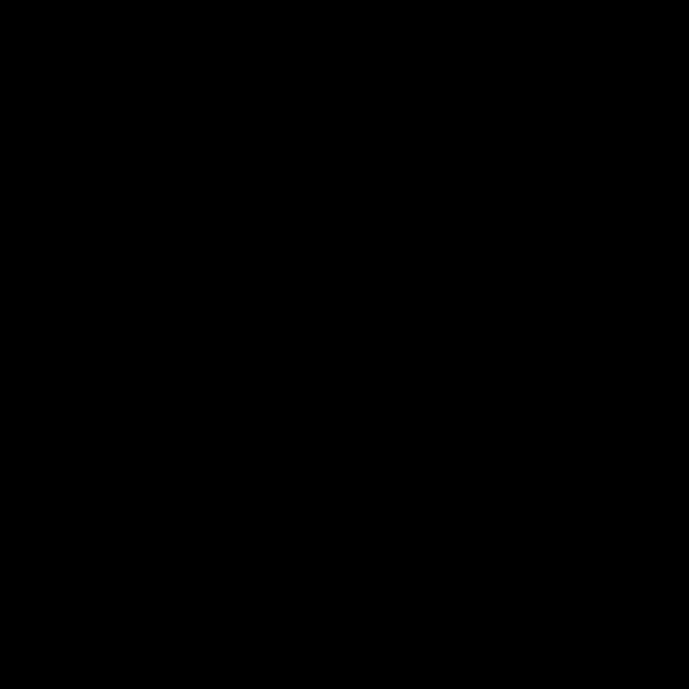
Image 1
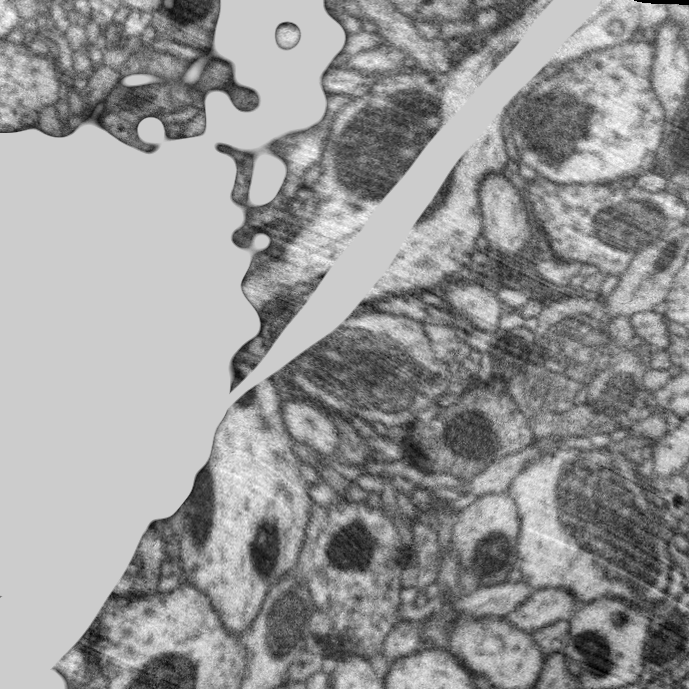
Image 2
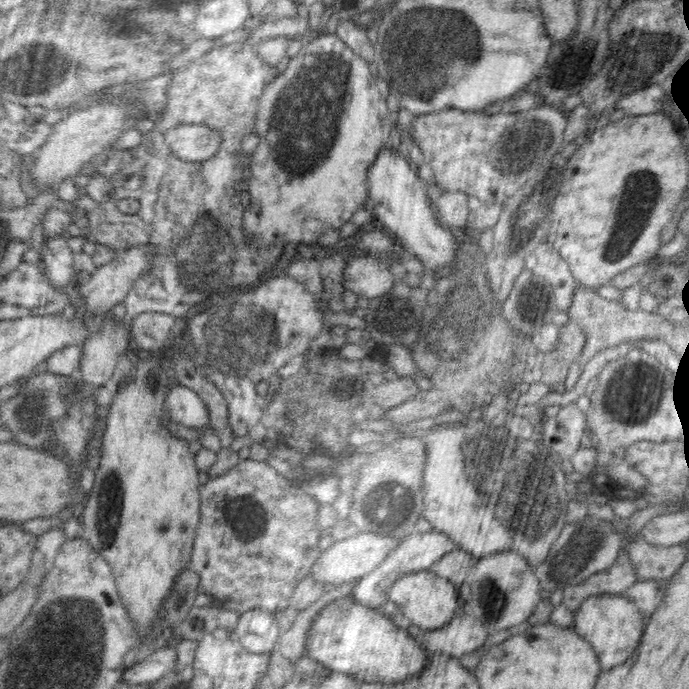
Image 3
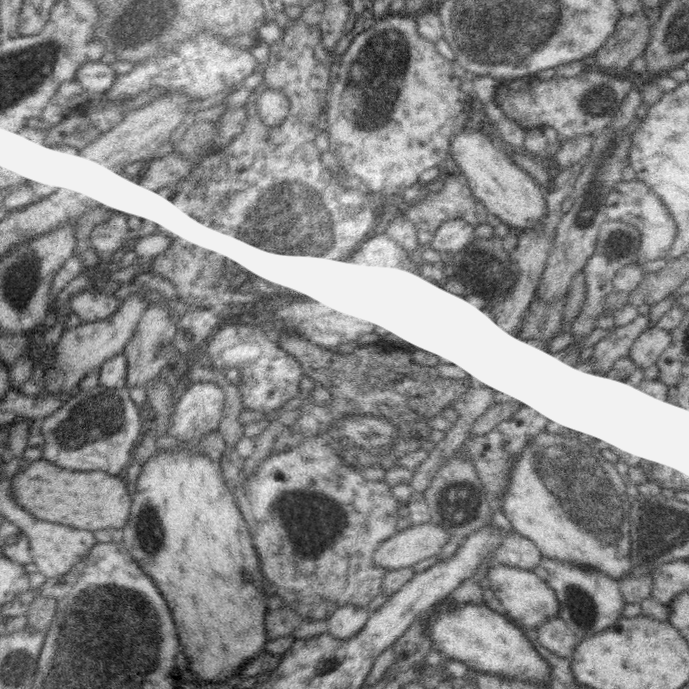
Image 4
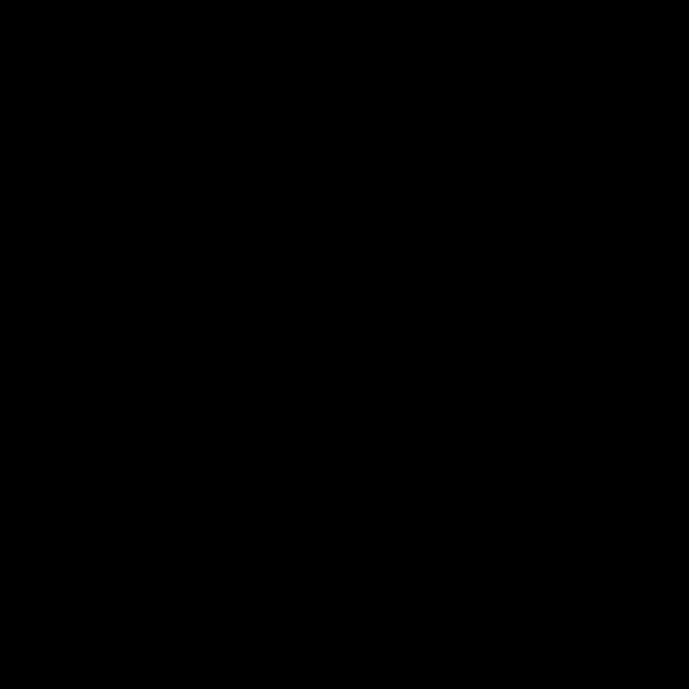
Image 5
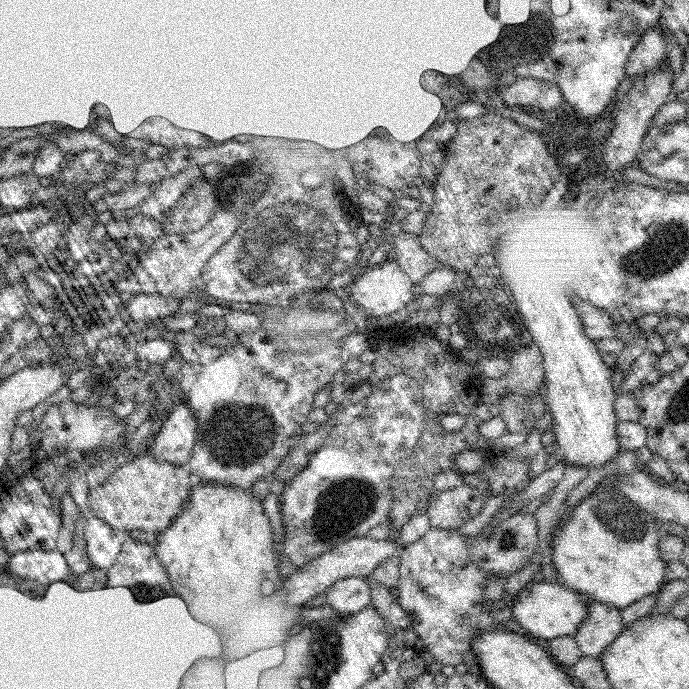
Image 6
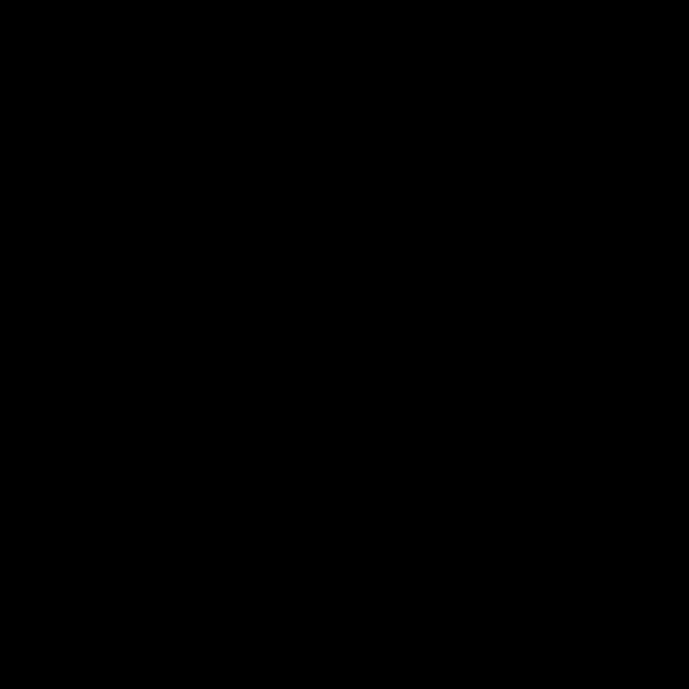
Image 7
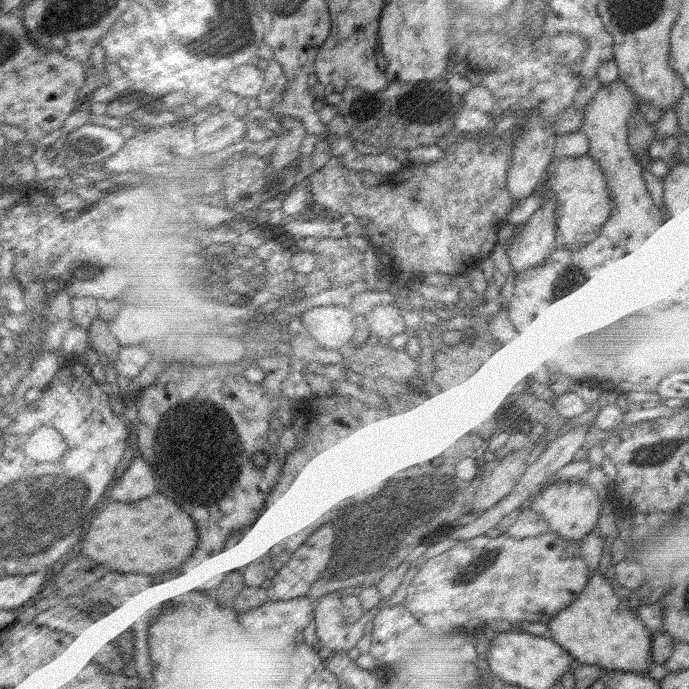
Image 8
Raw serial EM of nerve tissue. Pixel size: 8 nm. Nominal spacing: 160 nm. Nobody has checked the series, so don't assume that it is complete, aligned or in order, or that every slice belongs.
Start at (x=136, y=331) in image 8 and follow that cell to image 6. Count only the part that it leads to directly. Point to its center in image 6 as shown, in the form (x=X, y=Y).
(x=142, y=308)

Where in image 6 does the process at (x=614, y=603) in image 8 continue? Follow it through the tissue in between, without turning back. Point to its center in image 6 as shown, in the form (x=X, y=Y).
(x=606, y=547)

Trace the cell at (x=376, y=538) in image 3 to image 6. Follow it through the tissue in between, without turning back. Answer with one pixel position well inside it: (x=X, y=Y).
(x=358, y=558)

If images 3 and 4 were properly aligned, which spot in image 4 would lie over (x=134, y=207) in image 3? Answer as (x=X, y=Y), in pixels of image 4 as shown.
(x=208, y=182)

